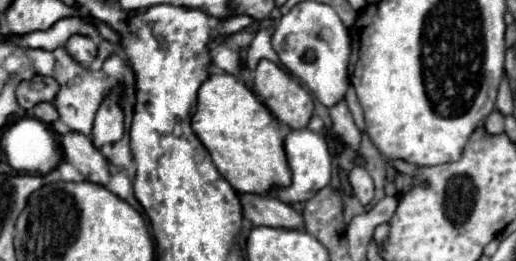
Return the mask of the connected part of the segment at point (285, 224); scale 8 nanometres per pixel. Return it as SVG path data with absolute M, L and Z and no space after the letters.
M225 72L209 74L197 94L197 112L191 116L191 128L211 154L219 174L237 192L255 192L239 194L243 216L251 220L253 226L303 230L301 214L295 212L289 204L279 204L279 200L269 194L275 186L291 184L291 171L283 149L285 128L257 98L261 99L237 76Z

